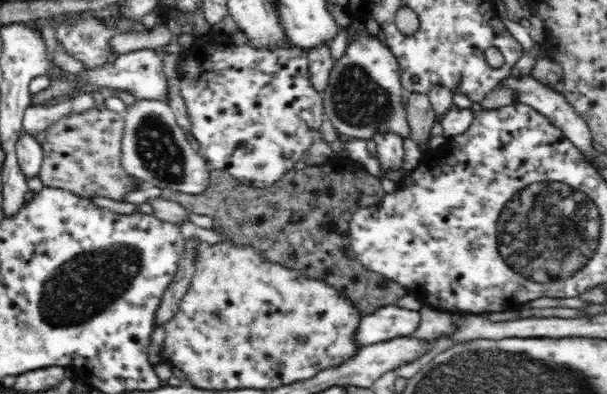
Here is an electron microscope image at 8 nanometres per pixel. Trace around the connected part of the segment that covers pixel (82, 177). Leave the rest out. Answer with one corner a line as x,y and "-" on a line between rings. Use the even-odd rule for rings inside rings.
92,109
81,113
72,113
62,117
59,121
48,126
43,132
43,162
38,174
44,186
51,188
62,188
83,198
111,198
119,202
125,200
127,192
141,190
143,181
131,176
121,164
121,142
124,134
123,113
113,112
105,109

